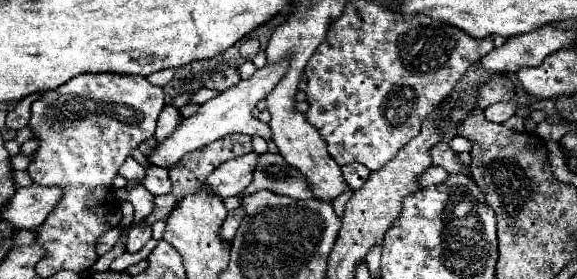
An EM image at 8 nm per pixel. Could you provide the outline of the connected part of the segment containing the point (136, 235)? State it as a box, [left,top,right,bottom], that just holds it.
[128,221,152,253]

